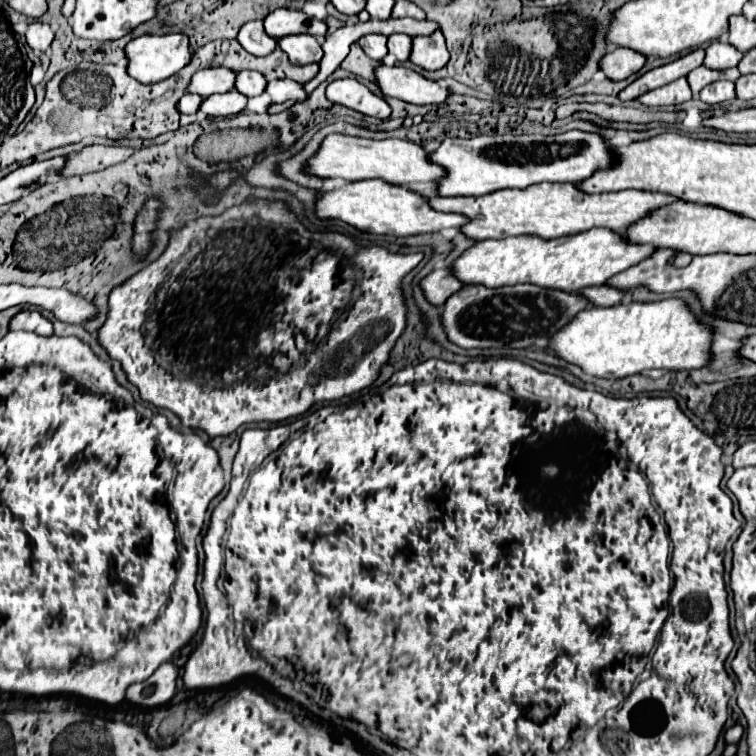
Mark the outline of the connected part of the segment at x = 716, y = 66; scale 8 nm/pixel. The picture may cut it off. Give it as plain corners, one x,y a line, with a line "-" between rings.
714,40
706,48
704,66
712,68
712,70
726,70
730,66
738,66
740,60
742,60
742,52
740,50
734,50
732,44
728,44
728,42

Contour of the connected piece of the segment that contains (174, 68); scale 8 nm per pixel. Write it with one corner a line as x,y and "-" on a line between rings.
184,34
140,36
126,44
128,74
142,84
174,76
190,62
190,56
192,52

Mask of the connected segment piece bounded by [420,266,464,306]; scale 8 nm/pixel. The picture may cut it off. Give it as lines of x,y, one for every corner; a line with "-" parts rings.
448,266
434,270
420,284
426,298
436,306
442,306
446,298
450,298
454,292
458,292
464,286
458,278
454,278
454,272

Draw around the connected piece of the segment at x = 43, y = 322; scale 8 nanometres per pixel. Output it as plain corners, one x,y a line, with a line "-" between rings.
22,310
16,316
12,316
8,328
10,330
28,330
28,332
36,332
40,336
52,334
52,322
48,318
44,318
40,312
32,312
32,310

